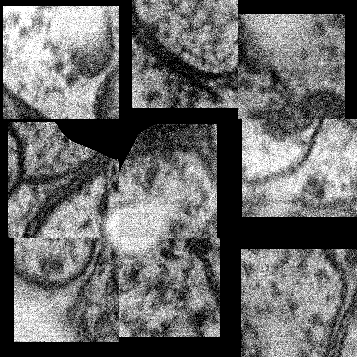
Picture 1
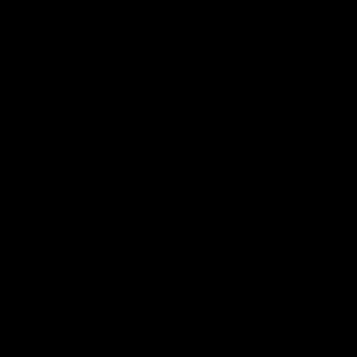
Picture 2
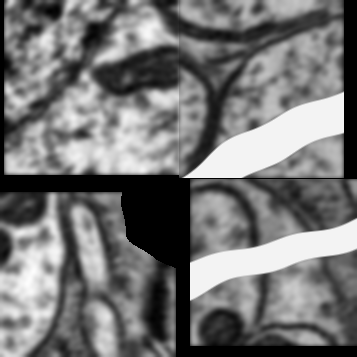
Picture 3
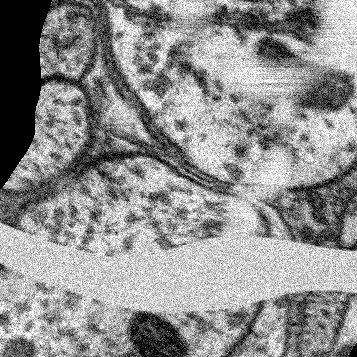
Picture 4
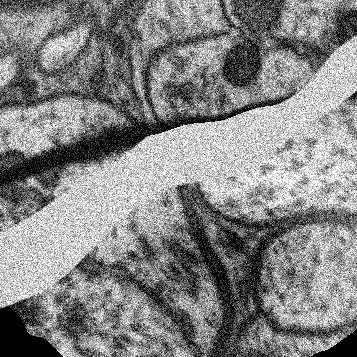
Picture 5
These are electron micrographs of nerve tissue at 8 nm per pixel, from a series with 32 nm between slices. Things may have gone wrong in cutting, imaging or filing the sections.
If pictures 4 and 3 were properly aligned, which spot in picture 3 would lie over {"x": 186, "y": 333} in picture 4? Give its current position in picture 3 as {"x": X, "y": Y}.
{"x": 224, "y": 303}

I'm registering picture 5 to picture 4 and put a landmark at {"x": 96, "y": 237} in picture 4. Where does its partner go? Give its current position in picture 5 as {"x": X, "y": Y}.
{"x": 316, "y": 163}

